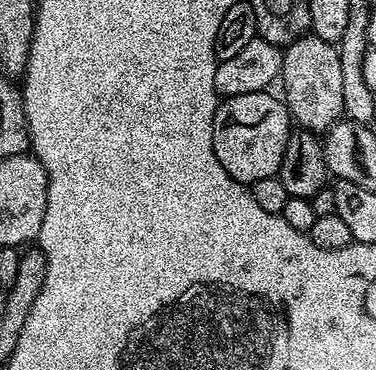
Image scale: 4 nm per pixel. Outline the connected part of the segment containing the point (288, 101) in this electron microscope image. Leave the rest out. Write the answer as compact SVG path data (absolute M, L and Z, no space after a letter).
M306 33L298 37L289 46L284 48L282 57L282 71L280 73L281 85L283 81L284 102L292 120L302 129L307 129L317 135L330 129L344 116L344 100L342 98L342 68L338 48L330 41L319 36Z

